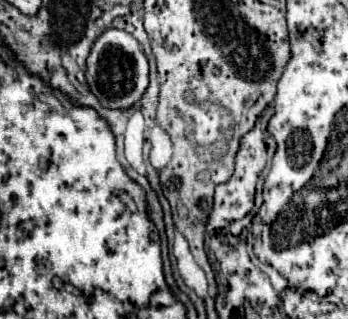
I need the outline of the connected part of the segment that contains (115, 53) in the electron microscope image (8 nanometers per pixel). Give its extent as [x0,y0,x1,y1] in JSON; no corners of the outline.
[86,28,148,110]

